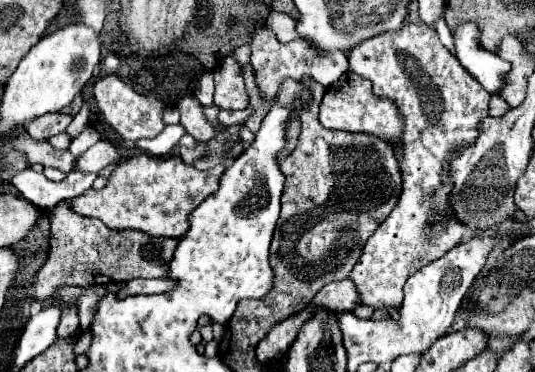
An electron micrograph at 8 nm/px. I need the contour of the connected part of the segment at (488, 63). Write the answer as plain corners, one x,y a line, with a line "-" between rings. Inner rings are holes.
462,24
454,32
456,54
460,64
490,92
498,94
506,86
506,74
510,72
510,62
502,60
500,56
482,50
478,44
478,26
476,24

